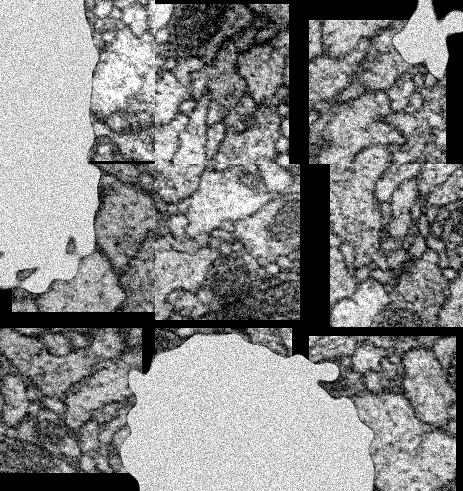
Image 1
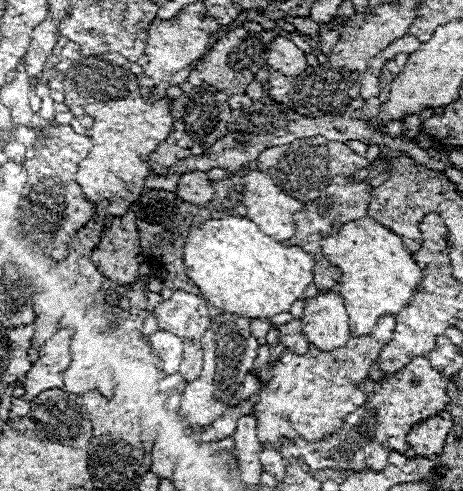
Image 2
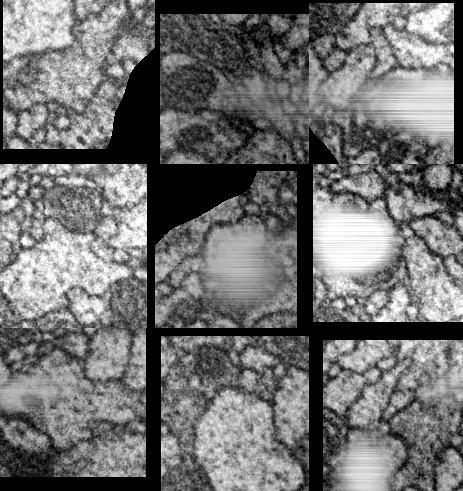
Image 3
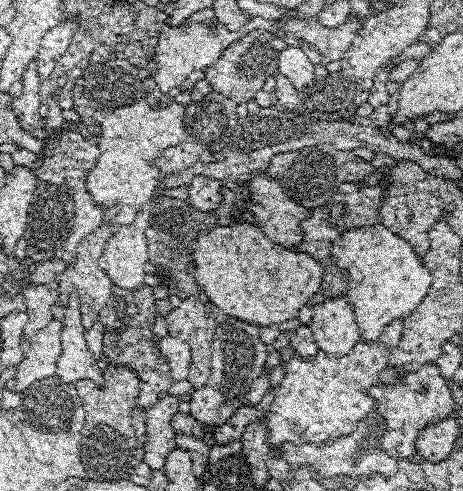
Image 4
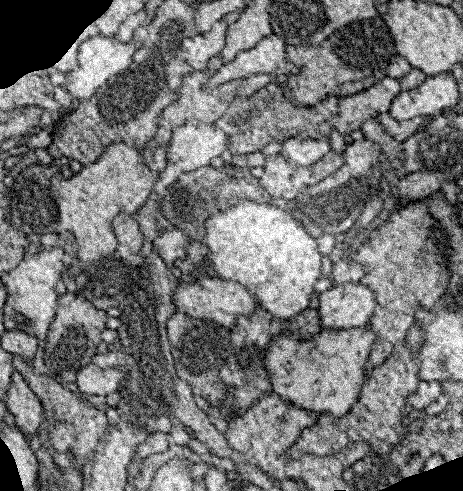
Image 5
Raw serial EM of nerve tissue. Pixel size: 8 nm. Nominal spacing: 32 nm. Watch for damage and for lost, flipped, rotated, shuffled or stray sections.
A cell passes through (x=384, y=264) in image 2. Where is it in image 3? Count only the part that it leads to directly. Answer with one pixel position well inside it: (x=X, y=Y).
(x=35, y=12)

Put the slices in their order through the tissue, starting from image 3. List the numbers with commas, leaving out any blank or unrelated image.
3, 1, 5, 4, 2

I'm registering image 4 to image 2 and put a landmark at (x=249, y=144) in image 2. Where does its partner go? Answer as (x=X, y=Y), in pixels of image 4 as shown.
(x=257, y=152)

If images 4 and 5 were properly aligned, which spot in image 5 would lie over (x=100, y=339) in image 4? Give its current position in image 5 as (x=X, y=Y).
(x=259, y=87)

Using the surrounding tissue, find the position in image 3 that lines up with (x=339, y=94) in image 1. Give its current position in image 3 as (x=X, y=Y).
(x=117, y=425)

